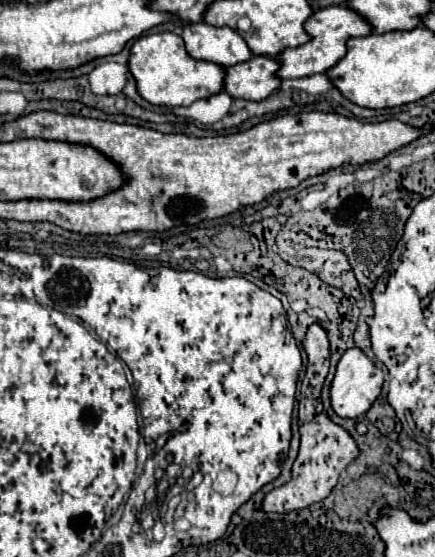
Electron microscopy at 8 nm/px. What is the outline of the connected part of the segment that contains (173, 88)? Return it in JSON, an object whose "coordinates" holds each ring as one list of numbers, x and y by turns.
{"coordinates":[[173,32,147,34,135,40,129,56,129,70,137,80,137,92,157,106,191,106,195,100,211,98,211,94,223,92,225,68,213,62,195,60,187,54,185,42]]}

